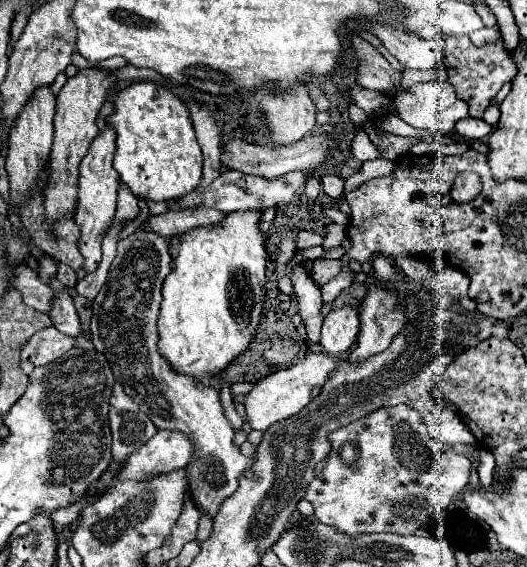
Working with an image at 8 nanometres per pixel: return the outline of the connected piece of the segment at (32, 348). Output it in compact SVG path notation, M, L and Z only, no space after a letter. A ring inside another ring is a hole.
M49 326L33 334L31 340L27 340L27 344L21 348L21 358L33 362L35 366L45 366L61 358L73 346L75 346L75 338L61 334L57 328Z

